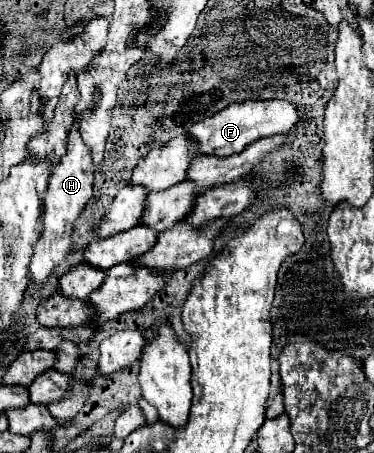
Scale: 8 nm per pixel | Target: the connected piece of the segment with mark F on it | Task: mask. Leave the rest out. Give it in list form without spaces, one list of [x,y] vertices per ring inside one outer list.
[[[244,101],[244,103],[232,103],[224,111],[192,125],[188,131],[188,137],[196,141],[196,155],[214,155],[214,157],[228,157],[234,153],[242,153],[250,143],[280,135],[290,131],[290,127],[298,121],[302,111],[298,111],[292,103],[288,101]]]

